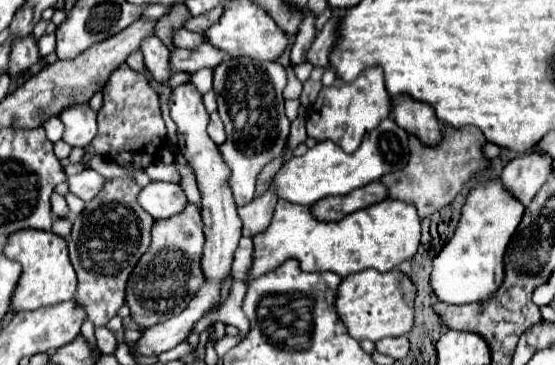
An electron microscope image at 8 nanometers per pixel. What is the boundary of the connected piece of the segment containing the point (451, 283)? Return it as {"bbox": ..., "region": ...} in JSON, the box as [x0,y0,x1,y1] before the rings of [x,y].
{"bbox":[432,181,524,305],"region":[[[500,181],[482,183],[470,191],[462,219],[454,235],[434,259],[432,289],[440,301],[450,305],[476,303],[492,297],[504,279],[504,253],[512,239],[524,207],[502,187]]]}

